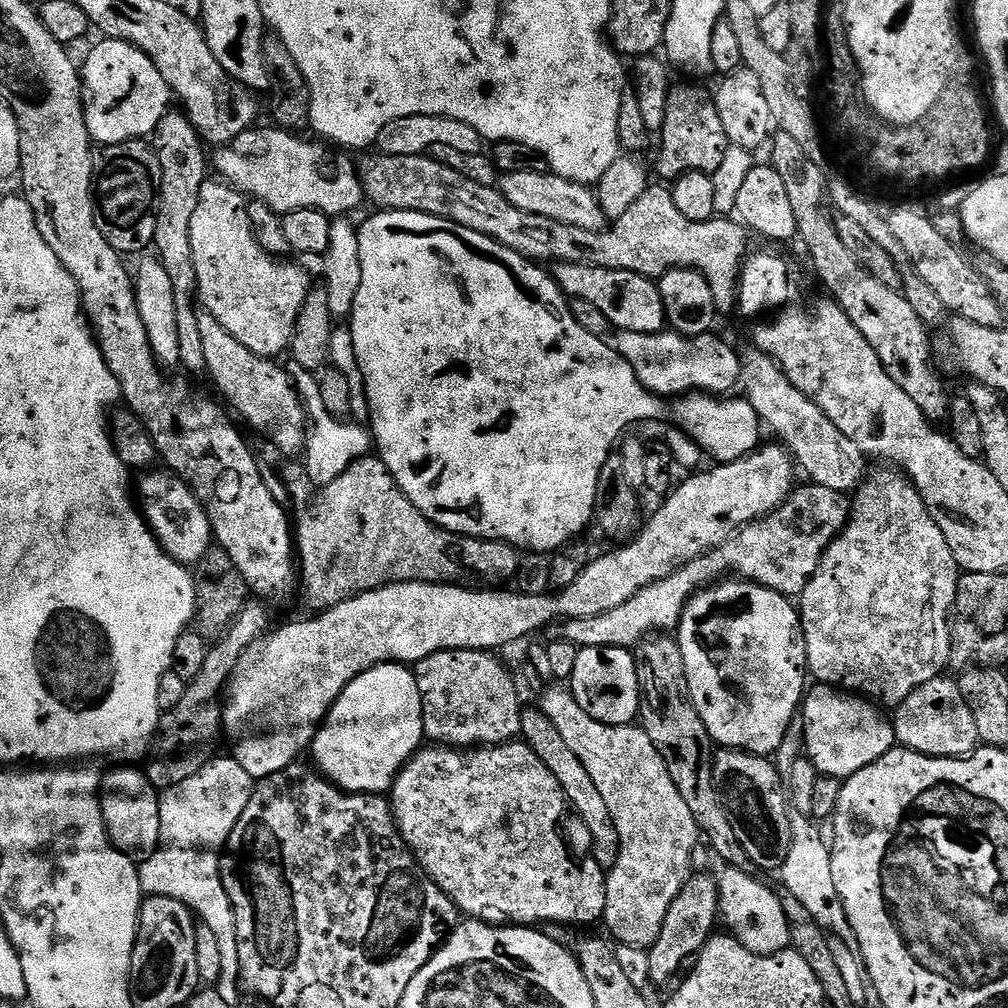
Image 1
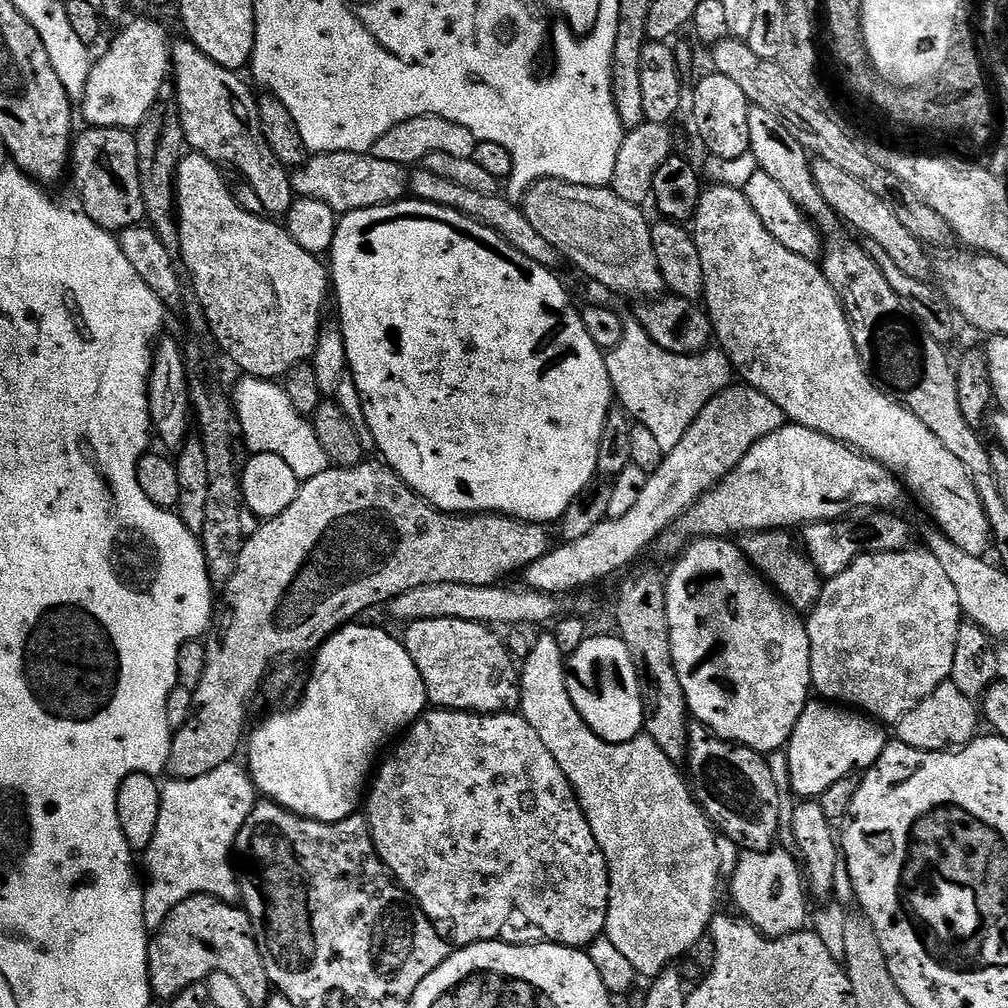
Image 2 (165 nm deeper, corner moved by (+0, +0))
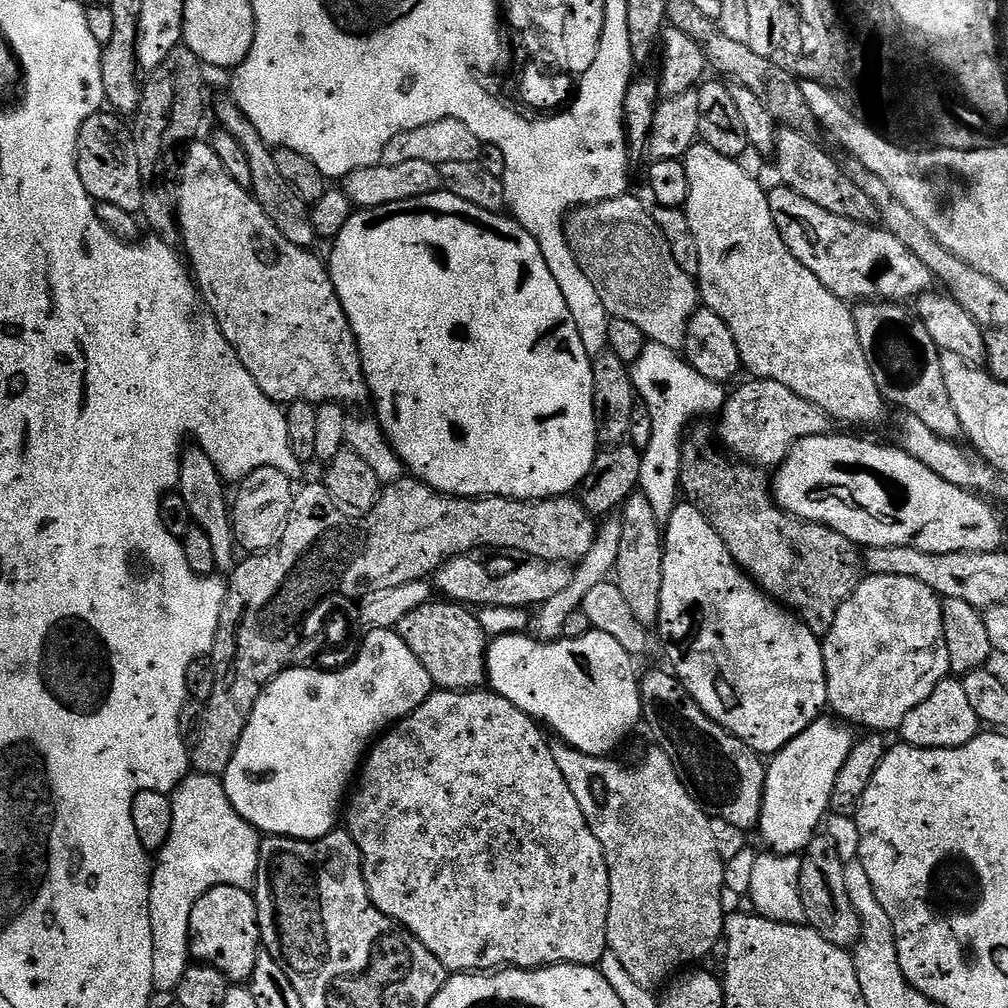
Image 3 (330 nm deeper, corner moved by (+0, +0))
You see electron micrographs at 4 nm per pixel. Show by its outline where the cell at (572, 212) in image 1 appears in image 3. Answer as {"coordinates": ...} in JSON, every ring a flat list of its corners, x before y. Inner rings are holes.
{"coordinates":[[625,194,600,204,588,204,585,208,569,212,563,225,568,249,574,254,586,278,594,282,609,317,634,322,634,326,638,326,638,330,642,330,642,334,653,344,683,349,688,323,701,303,698,284,682,266,678,266,666,238,652,220,651,211,647,207,644,209,643,202,635,200,632,194]]}

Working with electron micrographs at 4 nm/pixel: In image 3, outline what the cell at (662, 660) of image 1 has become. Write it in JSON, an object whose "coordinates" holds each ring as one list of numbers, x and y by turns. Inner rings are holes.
{"coordinates":[[636,490,623,503,618,512,622,526,622,542,618,546,618,562,614,573,614,583,621,588,627,605,633,610,638,622,652,626,659,621,662,602,662,566,664,565,664,533,658,518,654,518,654,508,643,492]]}

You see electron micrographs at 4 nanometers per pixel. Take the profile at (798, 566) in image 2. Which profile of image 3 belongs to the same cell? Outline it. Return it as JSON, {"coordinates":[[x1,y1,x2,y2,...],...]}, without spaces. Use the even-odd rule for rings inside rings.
{"coordinates":[[697,423,684,441,684,453,680,459,683,495,708,519,710,526,714,526,718,538,726,542,726,550,730,550,736,559,736,565,743,568,763,592,795,614,814,635,821,638,827,636,834,626,834,618,838,618,838,610,852,597,852,591,865,575,861,549,833,528,811,524,809,520,800,520,782,511,775,502,769,473,751,462,737,462,721,451,714,443,713,429,711,432,704,424,707,423]]}

